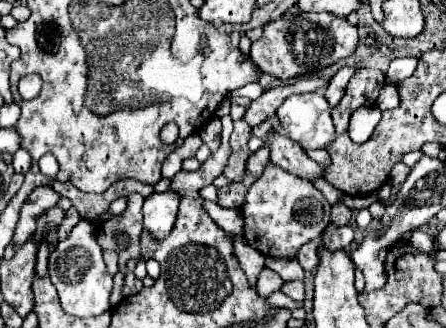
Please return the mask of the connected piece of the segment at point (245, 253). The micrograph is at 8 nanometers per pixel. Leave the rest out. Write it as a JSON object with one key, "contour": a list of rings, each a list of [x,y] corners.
{"contour":[[[236,235],[236,243],[234,243],[234,253],[240,261],[242,271],[248,275],[248,281],[254,285],[256,277],[260,273],[260,269],[264,267],[264,255],[260,251],[254,251],[252,247],[246,247],[246,241],[242,237]]]}

